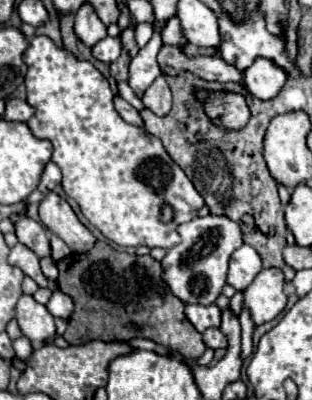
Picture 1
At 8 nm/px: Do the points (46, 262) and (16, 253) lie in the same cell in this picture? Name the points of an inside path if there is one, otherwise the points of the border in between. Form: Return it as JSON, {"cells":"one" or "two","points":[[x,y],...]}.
{"cells":"two","points":[[40,258],[40,268],[43,272],[43,275],[49,281],[56,282]]}

